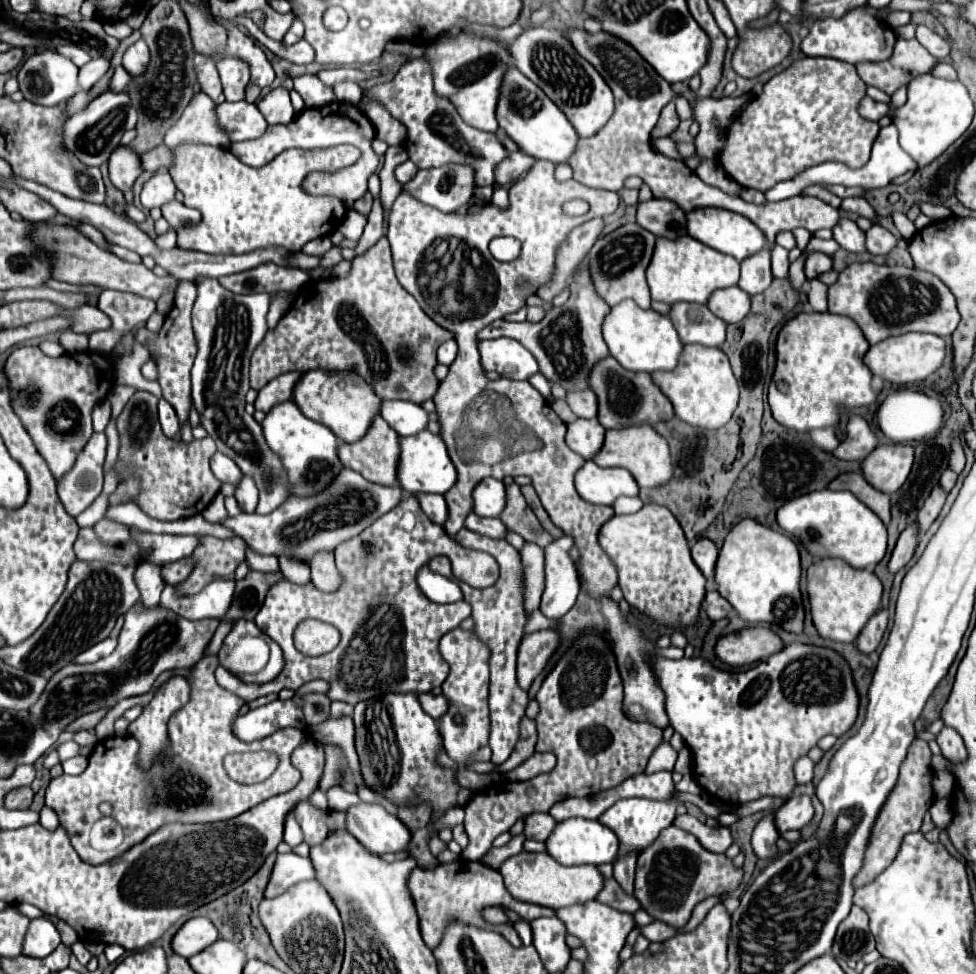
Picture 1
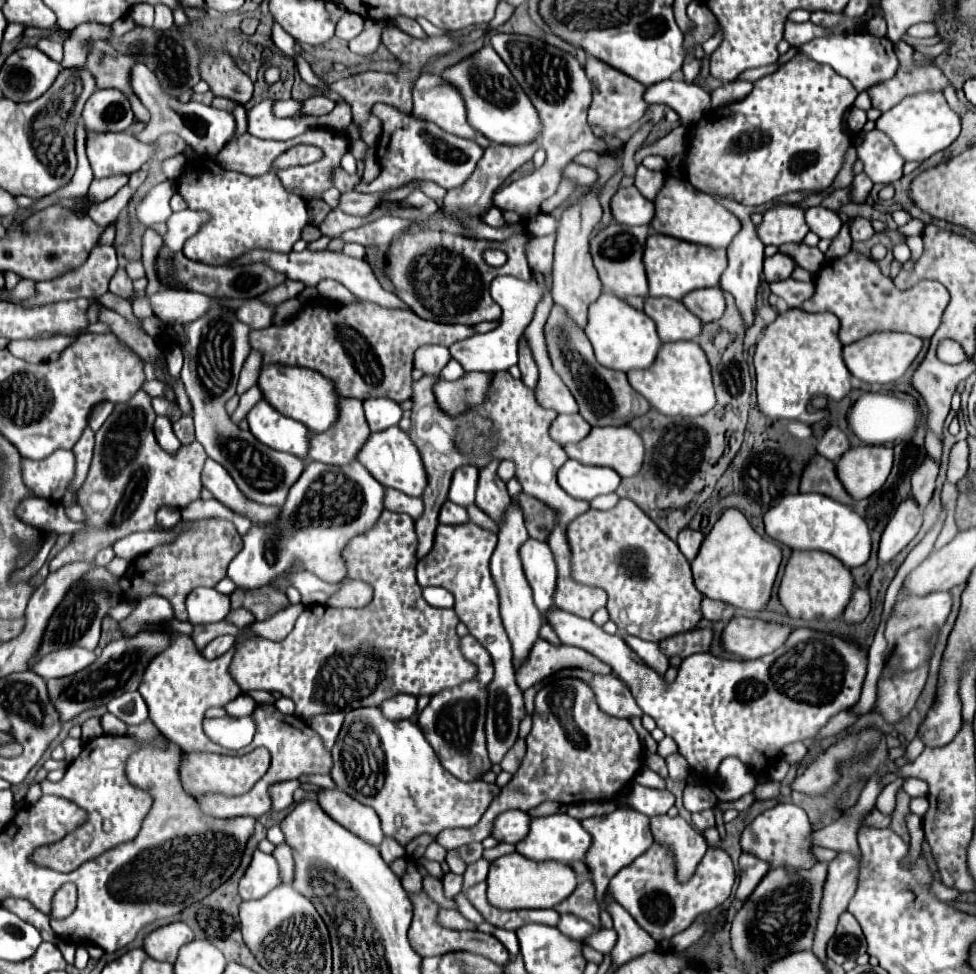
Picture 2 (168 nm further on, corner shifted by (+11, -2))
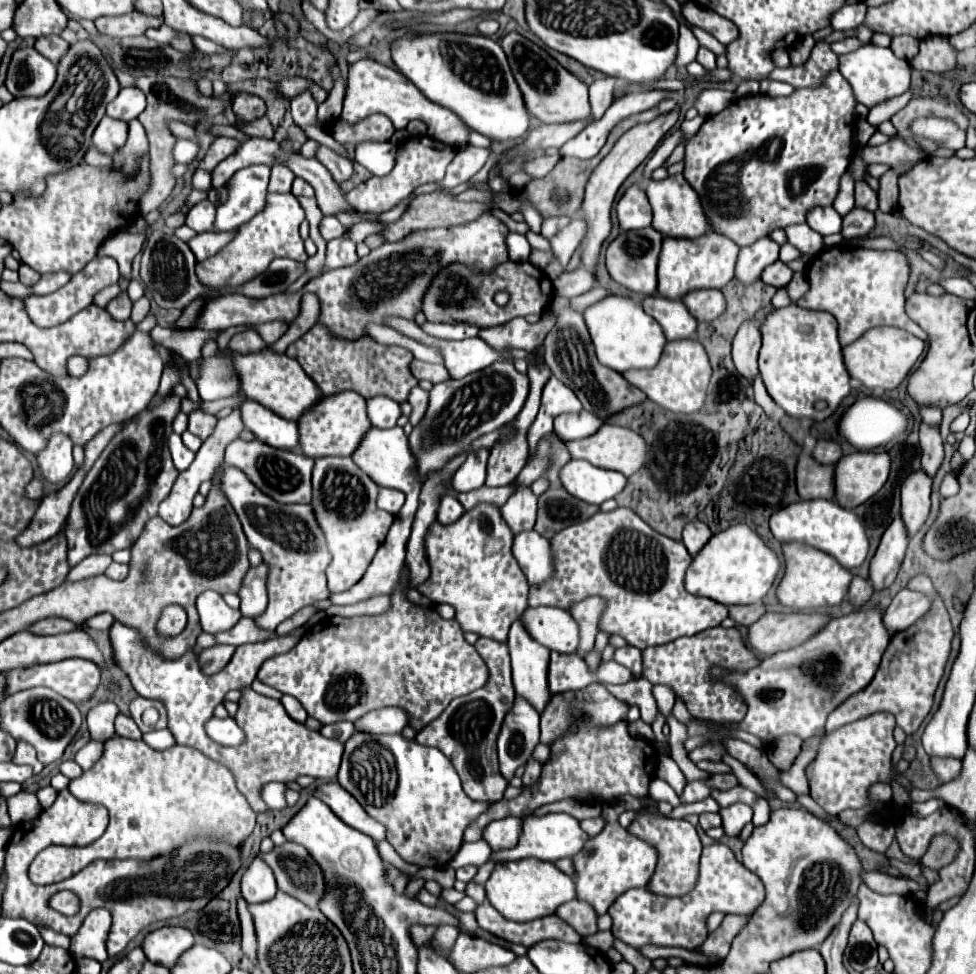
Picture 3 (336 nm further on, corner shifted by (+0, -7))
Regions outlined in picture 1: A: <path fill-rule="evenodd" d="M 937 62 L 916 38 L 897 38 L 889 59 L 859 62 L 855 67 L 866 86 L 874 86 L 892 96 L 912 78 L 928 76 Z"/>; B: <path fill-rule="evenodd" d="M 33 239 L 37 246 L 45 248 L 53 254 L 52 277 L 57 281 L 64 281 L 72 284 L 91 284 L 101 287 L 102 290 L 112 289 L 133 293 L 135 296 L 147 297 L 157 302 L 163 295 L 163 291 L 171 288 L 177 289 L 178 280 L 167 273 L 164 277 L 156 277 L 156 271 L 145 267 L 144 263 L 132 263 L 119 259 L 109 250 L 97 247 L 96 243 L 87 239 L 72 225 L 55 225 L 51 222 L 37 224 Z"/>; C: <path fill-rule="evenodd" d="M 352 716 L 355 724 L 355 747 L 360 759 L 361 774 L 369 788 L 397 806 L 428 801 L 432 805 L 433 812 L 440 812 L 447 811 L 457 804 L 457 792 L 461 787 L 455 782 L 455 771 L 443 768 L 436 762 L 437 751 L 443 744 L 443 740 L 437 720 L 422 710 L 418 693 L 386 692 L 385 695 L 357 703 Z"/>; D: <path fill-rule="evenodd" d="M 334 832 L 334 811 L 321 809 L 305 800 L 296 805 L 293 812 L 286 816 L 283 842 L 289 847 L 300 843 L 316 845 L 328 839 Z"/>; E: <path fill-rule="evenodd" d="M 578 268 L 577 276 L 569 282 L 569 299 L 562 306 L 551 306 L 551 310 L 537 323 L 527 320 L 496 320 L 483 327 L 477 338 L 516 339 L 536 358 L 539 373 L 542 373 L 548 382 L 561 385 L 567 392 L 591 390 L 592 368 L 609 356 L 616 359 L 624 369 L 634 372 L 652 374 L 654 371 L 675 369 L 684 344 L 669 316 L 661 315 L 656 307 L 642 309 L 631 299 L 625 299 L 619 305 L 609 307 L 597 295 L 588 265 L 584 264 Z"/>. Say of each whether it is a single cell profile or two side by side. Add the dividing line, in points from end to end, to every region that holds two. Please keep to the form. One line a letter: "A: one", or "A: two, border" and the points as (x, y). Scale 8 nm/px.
A: one
B: one
C: one
D: two, border (293, 811), (294, 819), (300, 827), (303, 841)
E: two, border (611, 308), (601, 326), (602, 338), (610, 355)

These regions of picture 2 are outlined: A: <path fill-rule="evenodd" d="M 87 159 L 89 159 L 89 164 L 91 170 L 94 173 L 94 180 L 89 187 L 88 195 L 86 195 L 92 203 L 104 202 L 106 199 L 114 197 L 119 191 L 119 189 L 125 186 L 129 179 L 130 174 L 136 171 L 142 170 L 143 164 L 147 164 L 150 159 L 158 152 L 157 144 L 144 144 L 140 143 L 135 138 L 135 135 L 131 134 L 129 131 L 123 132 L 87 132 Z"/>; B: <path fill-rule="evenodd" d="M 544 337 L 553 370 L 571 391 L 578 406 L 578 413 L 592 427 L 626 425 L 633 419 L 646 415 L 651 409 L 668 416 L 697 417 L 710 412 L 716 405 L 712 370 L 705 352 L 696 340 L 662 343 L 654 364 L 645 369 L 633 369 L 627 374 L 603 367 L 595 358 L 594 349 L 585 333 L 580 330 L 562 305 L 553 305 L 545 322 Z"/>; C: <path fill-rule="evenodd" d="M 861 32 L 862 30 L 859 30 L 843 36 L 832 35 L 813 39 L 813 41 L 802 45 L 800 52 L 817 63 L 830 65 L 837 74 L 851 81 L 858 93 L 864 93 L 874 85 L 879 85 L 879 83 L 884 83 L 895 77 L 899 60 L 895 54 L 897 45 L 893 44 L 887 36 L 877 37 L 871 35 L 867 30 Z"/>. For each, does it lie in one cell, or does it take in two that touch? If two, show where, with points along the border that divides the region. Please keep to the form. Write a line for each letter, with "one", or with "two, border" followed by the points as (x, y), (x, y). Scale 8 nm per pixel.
A: two, border (129, 174), (122, 173), (94, 178)
B: two, border (626, 374), (628, 382), (652, 408)
C: one

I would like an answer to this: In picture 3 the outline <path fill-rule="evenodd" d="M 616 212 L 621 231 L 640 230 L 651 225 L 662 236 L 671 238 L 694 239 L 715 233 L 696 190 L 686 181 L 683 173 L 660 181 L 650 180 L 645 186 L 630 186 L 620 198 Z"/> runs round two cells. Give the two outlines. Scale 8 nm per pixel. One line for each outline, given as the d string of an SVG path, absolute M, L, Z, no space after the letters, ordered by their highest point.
M683 173L670 175L660 181L650 180L644 189L653 211L651 226L662 236L694 239L705 237L705 234L715 233L696 190L686 181Z
M630 186L620 198L616 212L621 231L640 230L652 225L653 211L644 186Z

